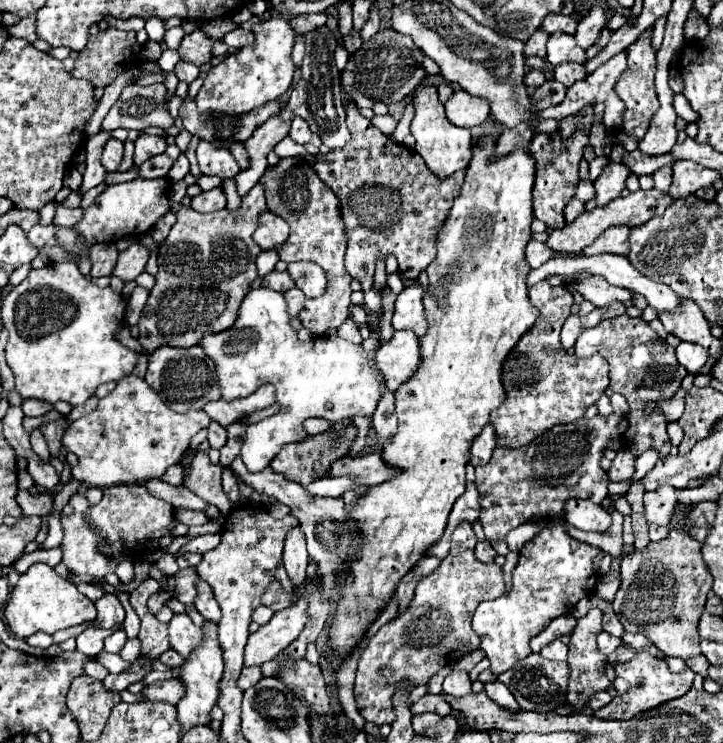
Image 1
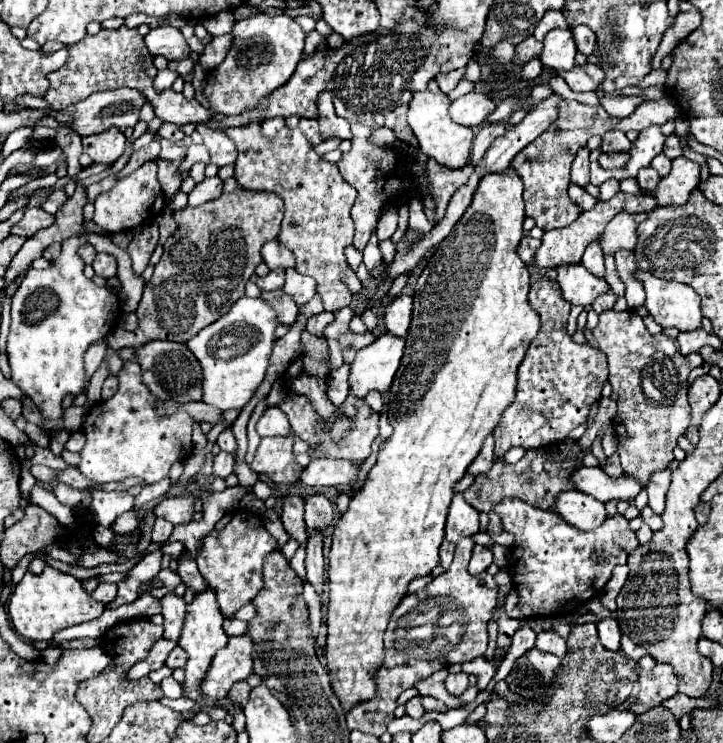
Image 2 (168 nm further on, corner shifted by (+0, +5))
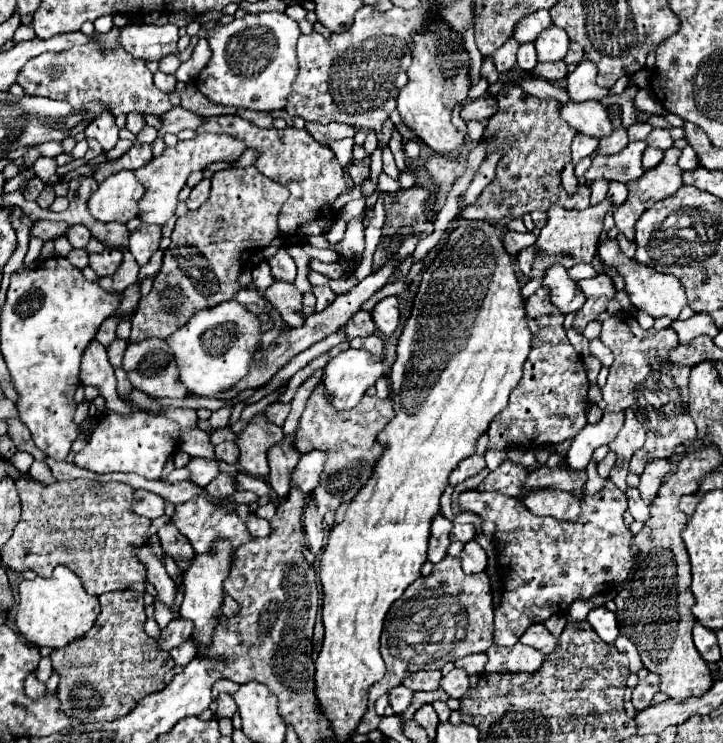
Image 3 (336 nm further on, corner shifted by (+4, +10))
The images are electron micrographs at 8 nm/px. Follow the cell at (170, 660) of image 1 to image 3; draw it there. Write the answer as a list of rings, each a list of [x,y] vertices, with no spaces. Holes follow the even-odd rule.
[[[188,639],[188,641],[182,643],[180,647],[172,649],[170,655],[172,655],[172,659],[176,661],[176,665],[184,667],[184,665],[188,665],[188,661],[192,661],[192,659],[196,657],[196,645],[194,645],[192,639]]]

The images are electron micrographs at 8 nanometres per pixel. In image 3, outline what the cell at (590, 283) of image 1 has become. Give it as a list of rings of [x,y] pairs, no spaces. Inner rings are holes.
[[[552,265],[546,271],[546,275],[542,279],[542,287],[546,287],[550,291],[550,303],[554,307],[558,307],[558,311],[564,315],[576,313],[584,305],[582,291],[578,289],[576,281],[572,281],[568,277],[568,271],[562,269],[562,265]]]

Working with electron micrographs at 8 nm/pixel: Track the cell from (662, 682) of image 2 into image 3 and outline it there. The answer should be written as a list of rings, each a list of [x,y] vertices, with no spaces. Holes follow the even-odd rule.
[[[648,673],[648,677],[642,679],[642,681],[634,687],[634,691],[632,691],[632,703],[634,703],[634,707],[636,707],[638,711],[646,709],[656,693],[658,693],[658,675]]]

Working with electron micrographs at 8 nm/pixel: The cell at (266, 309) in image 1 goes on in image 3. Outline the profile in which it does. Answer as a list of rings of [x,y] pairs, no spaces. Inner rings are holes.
[[[224,301],[222,305],[196,313],[188,325],[166,337],[166,343],[174,353],[180,369],[180,381],[186,385],[186,389],[200,397],[216,397],[246,375],[258,339],[260,319],[242,309],[242,305],[236,301]]]

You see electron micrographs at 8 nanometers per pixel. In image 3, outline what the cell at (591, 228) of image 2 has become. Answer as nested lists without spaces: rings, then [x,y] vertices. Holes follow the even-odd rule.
[[[606,199],[598,205],[590,205],[584,211],[568,211],[562,209],[560,205],[552,205],[546,213],[548,213],[548,223],[542,227],[540,237],[534,245],[522,249],[516,257],[520,271],[528,277],[542,277],[544,271],[552,265],[562,265],[562,267],[572,267],[576,263],[590,263],[596,255],[596,247],[598,247],[598,239],[602,233],[602,221],[604,215],[608,213],[608,209],[612,209],[612,203]]]

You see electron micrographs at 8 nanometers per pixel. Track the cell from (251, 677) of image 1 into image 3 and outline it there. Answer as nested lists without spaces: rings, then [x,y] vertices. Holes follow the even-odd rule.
[[[222,693],[220,695],[220,699],[218,699],[218,709],[216,709],[216,713],[214,713],[214,719],[224,719],[224,717],[232,717],[234,713],[236,713],[236,705],[234,705],[234,699],[230,697],[230,695],[226,695],[226,693]]]

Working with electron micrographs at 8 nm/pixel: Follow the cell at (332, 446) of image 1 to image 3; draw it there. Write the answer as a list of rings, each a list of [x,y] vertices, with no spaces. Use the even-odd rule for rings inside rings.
[[[256,415],[250,423],[238,433],[238,449],[240,449],[240,469],[246,475],[264,479],[268,475],[268,459],[266,449],[278,441],[282,441],[282,427],[266,421],[264,415]]]

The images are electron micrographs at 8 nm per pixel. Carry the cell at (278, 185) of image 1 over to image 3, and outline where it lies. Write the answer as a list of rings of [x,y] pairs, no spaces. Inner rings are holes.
[[[206,117],[202,121],[202,131],[220,131],[230,133],[234,137],[240,137],[246,141],[248,147],[256,147],[260,151],[260,157],[256,161],[256,169],[270,177],[272,181],[282,183],[290,189],[290,197],[284,203],[278,225],[284,241],[302,241],[312,235],[326,235],[334,223],[334,211],[332,203],[340,197],[340,193],[346,189],[346,181],[342,175],[342,167],[338,165],[334,153],[330,147],[320,145],[310,137],[306,129],[258,129],[246,119],[240,117]]]

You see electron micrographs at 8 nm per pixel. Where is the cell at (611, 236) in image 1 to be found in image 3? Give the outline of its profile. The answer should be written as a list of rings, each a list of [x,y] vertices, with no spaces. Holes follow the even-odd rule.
[[[672,147],[664,151],[664,159],[656,167],[646,169],[640,179],[626,183],[628,199],[614,211],[616,227],[626,235],[626,239],[634,239],[634,225],[650,205],[682,187],[682,169],[676,165],[678,157],[680,149]]]

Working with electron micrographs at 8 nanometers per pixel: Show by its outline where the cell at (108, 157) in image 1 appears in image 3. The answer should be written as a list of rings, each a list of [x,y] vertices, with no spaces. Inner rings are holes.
[[[104,111],[86,127],[84,133],[88,139],[96,139],[104,147],[104,151],[110,151],[118,141],[118,127],[114,123],[114,115]]]

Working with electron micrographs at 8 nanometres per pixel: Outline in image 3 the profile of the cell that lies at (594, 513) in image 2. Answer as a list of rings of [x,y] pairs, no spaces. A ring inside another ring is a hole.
[[[540,489],[540,491],[530,491],[522,503],[526,505],[528,511],[534,515],[542,517],[554,517],[554,519],[568,519],[574,521],[580,517],[582,503],[578,497],[566,491],[556,491],[556,489]]]

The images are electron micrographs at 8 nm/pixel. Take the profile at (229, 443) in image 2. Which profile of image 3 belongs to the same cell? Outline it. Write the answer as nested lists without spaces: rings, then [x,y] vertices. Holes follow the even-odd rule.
[[[230,441],[216,445],[216,457],[220,461],[224,461],[224,463],[236,463],[238,461],[238,455],[240,455],[238,453],[238,447],[234,443],[230,443]]]

